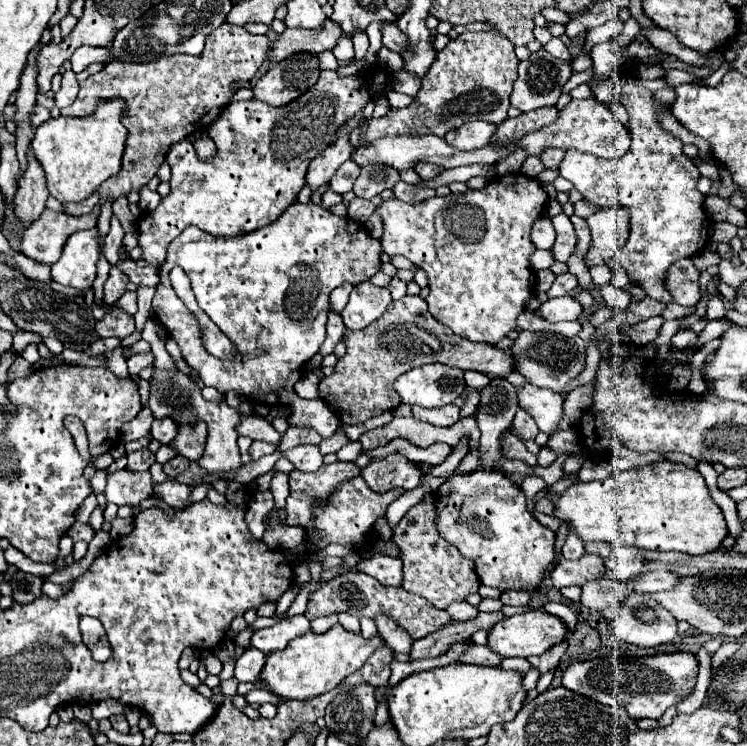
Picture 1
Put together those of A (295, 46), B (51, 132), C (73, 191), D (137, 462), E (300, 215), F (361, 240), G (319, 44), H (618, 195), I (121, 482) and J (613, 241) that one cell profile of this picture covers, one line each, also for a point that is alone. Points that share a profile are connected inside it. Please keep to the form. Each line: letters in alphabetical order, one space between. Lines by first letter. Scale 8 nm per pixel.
A G
B C
D
E F
H
I
J

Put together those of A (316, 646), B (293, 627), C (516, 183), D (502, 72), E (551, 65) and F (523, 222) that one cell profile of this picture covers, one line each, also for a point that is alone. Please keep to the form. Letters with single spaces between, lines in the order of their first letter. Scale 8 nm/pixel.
A
B
C F
D
E

